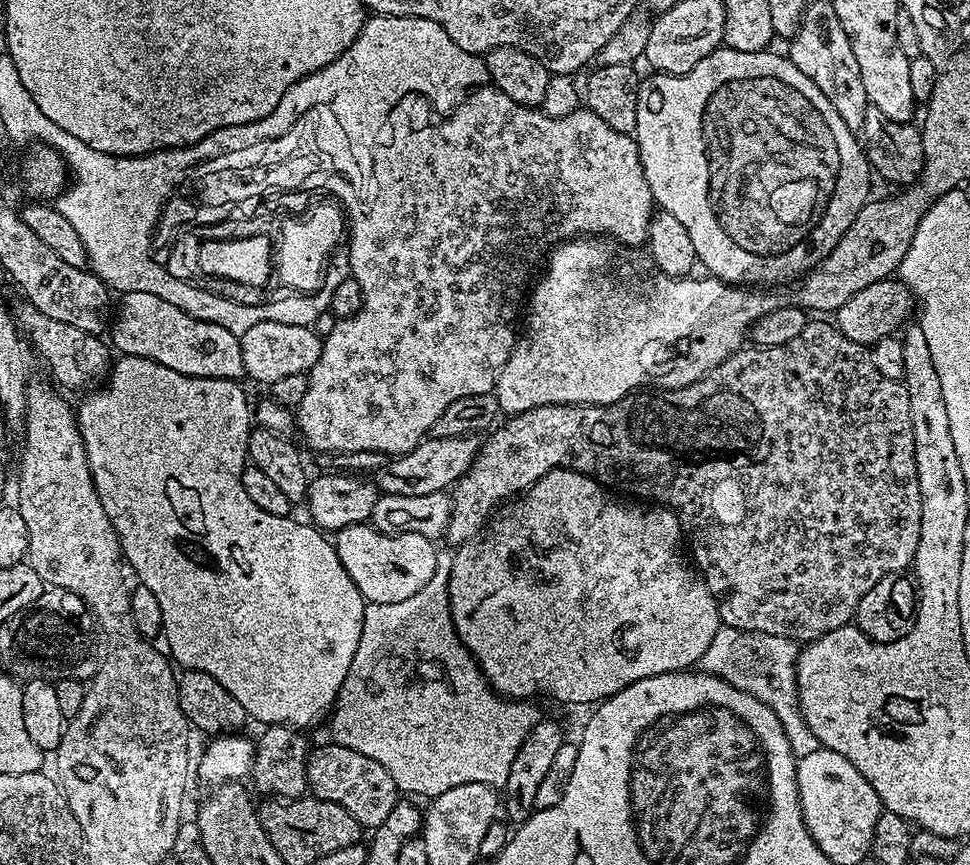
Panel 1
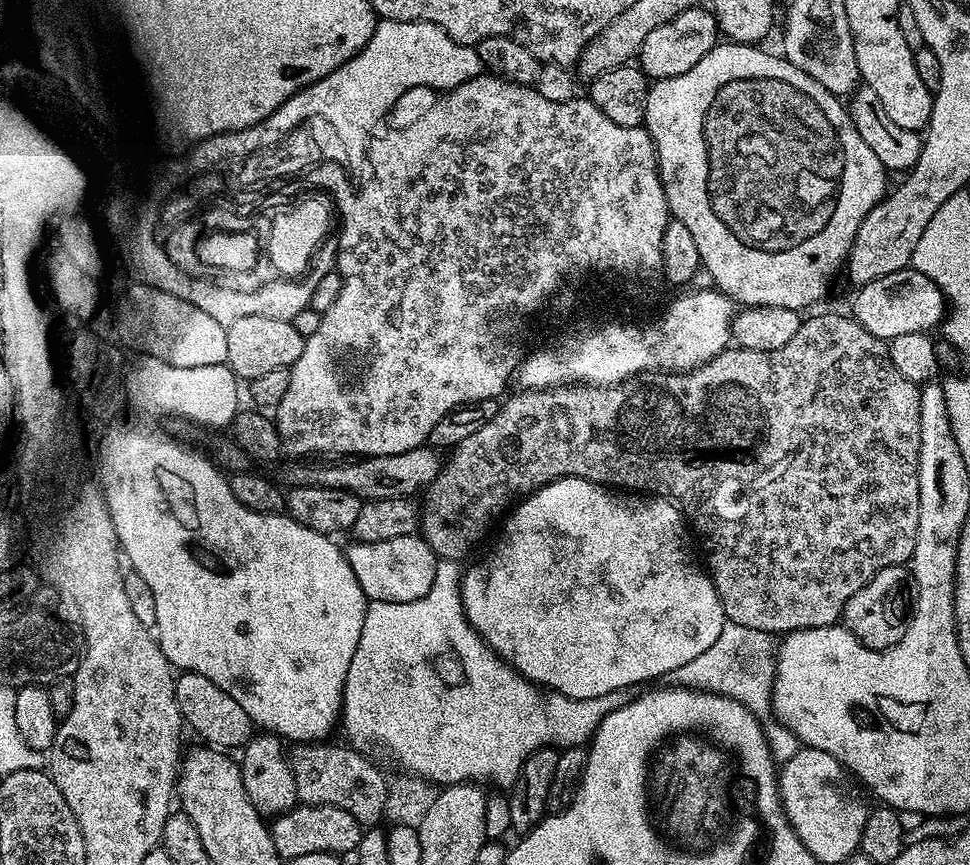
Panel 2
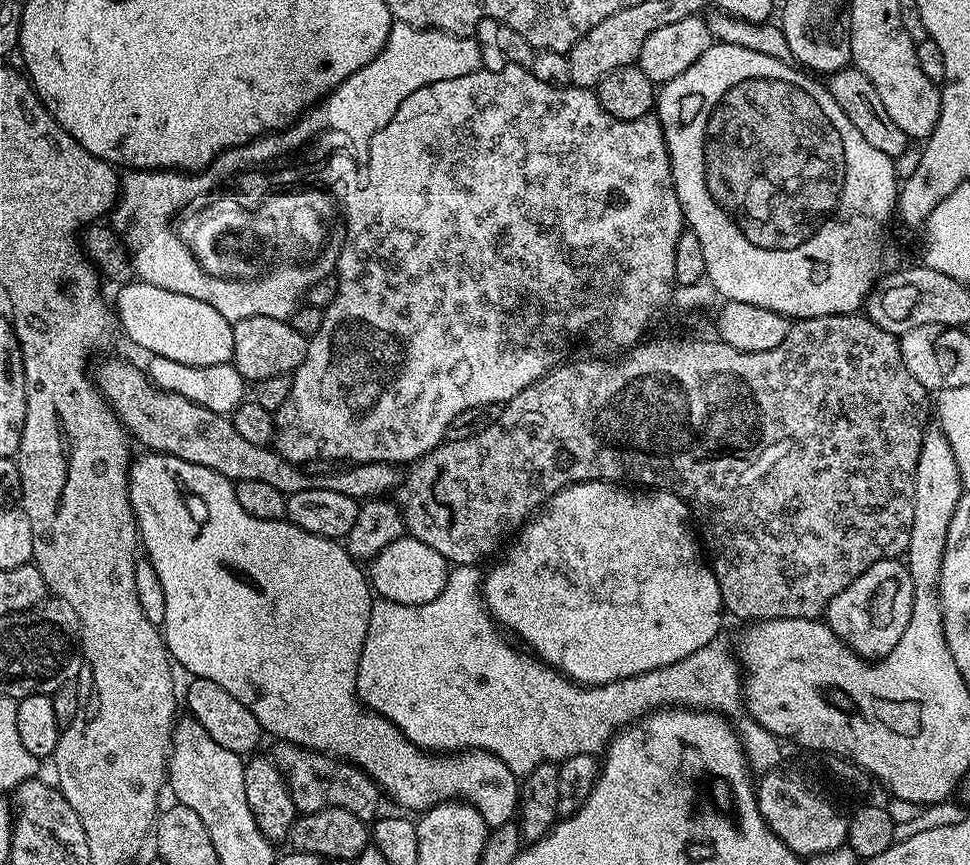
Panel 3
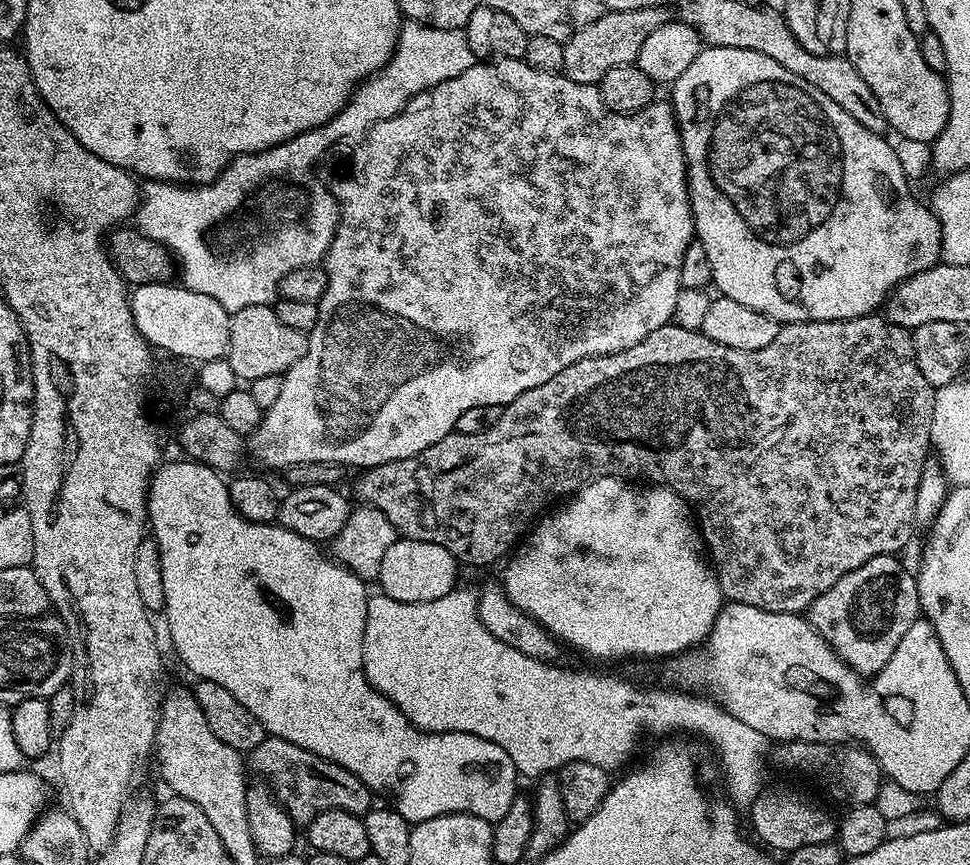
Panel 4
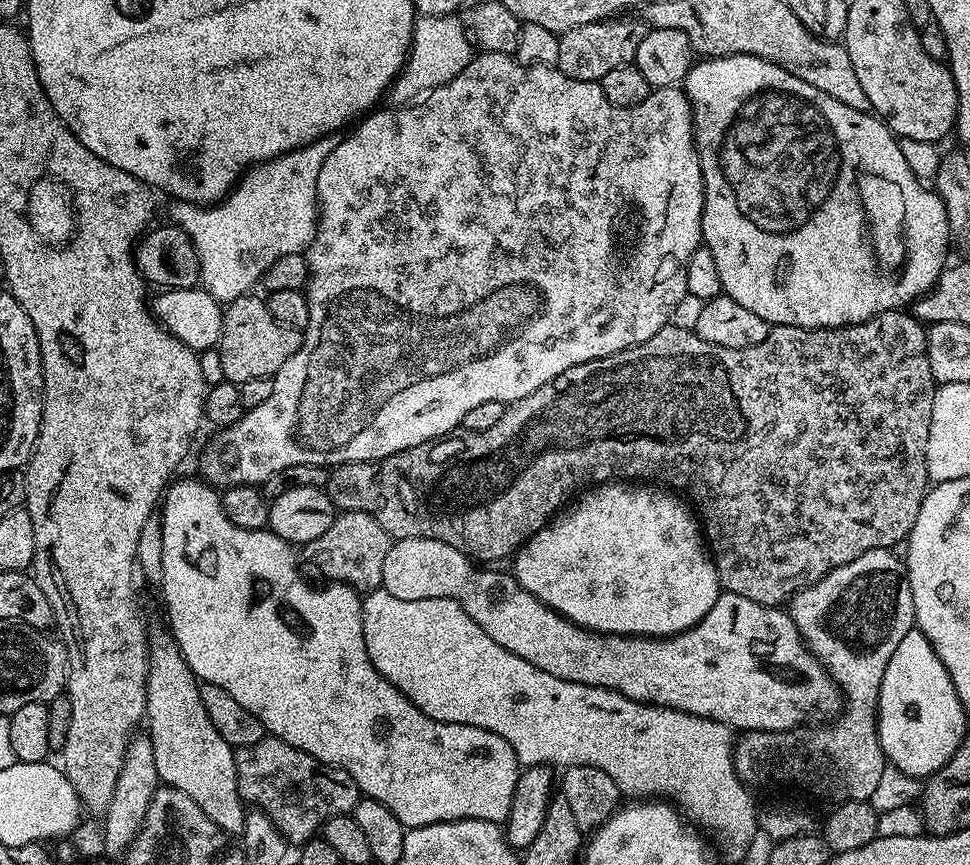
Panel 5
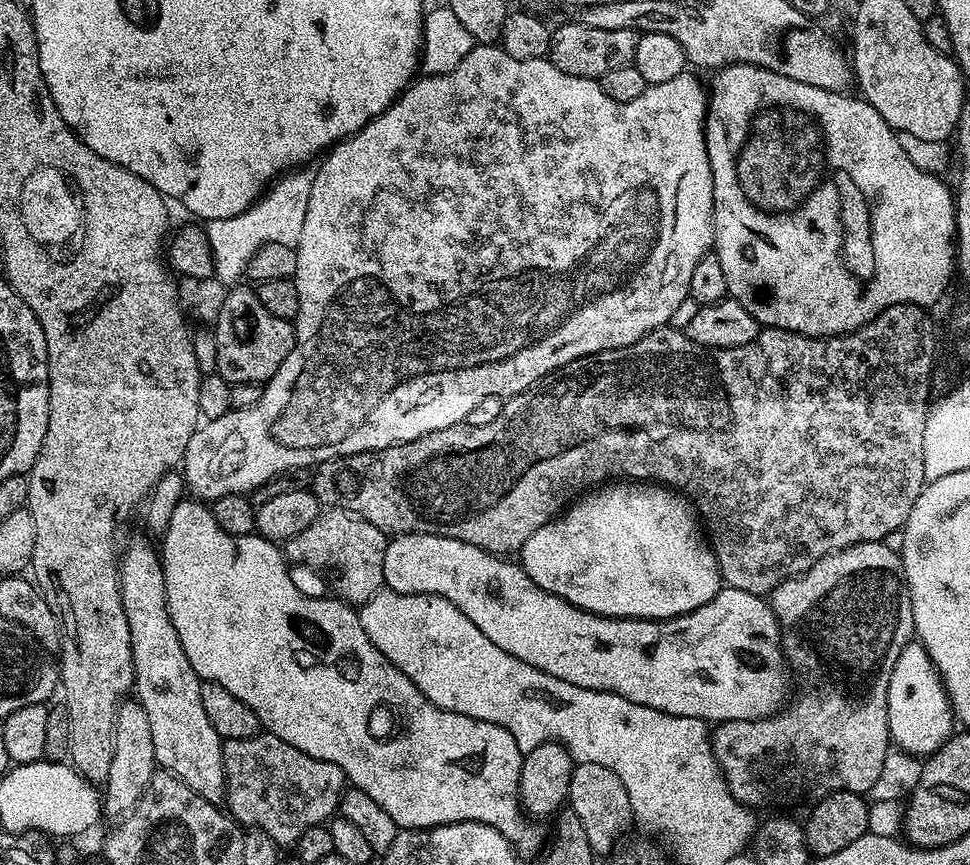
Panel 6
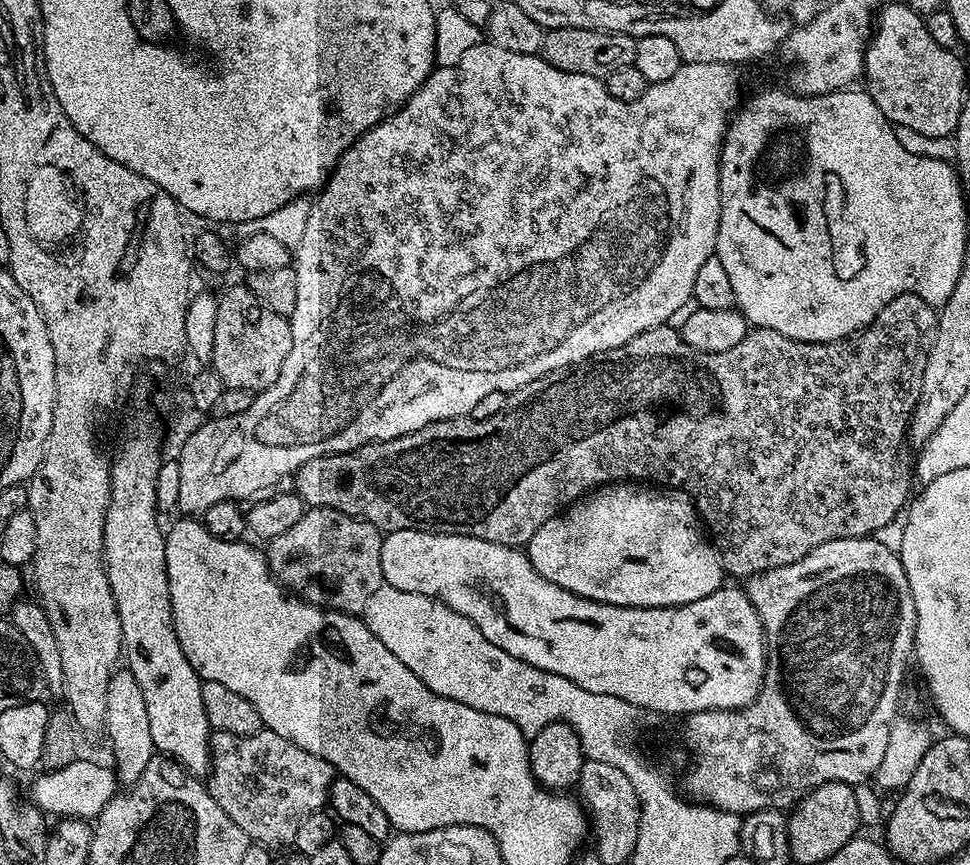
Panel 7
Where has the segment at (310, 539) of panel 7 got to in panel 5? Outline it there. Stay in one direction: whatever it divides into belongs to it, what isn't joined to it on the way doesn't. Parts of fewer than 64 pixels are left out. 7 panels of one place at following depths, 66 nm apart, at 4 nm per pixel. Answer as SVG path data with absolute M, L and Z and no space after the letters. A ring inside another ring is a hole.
M340 512L335 522L314 542L306 546L316 564L324 564L327 579L349 584L357 590L375 590L382 585L382 566L390 554L394 541L378 526L375 516L365 512Z

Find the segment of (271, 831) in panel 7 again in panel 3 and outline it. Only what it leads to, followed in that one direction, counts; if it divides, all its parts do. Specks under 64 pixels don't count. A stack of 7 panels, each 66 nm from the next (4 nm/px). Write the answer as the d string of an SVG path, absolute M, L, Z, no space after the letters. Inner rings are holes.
M276 742L273 745L270 755L278 770L284 775L284 781L290 790L290 798L294 802L297 813L341 808L350 810L354 818L365 822L377 819L381 811L379 808L382 793L379 786L361 768L349 764L346 760L322 752L313 752L312 749L297 744Z

